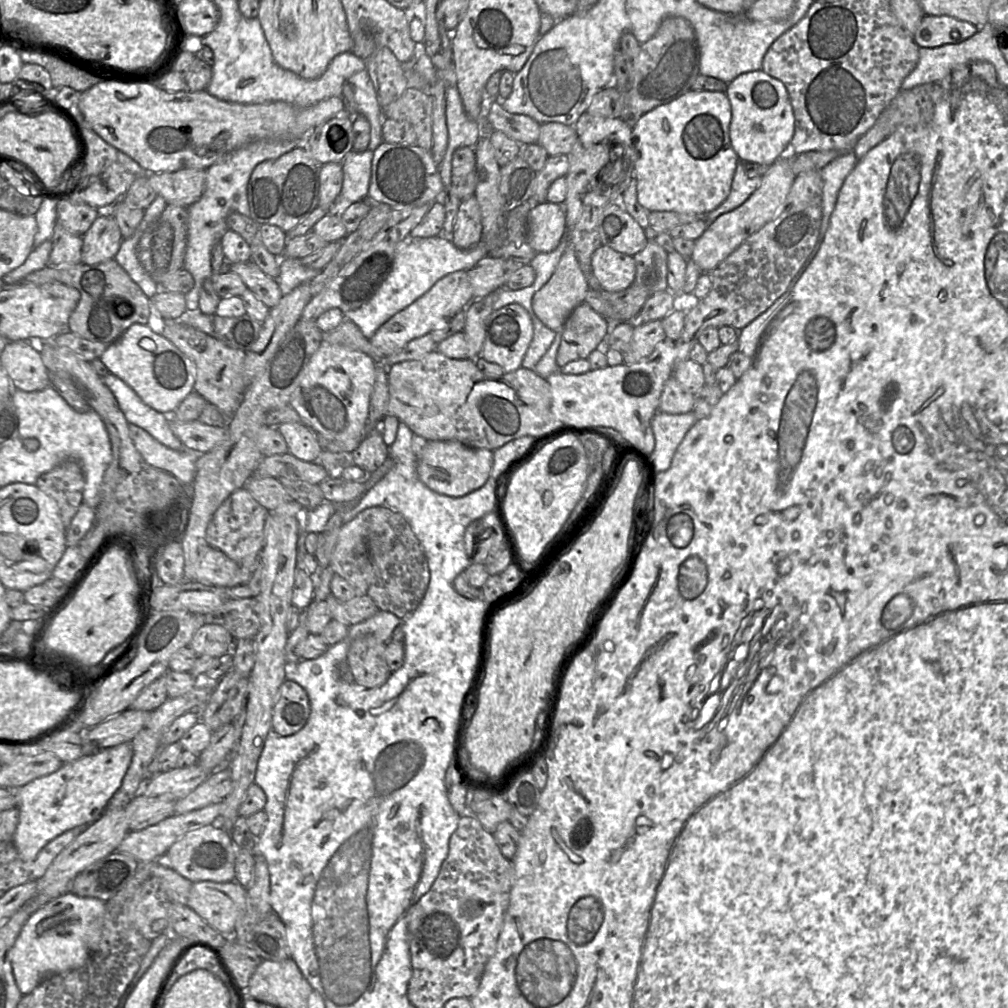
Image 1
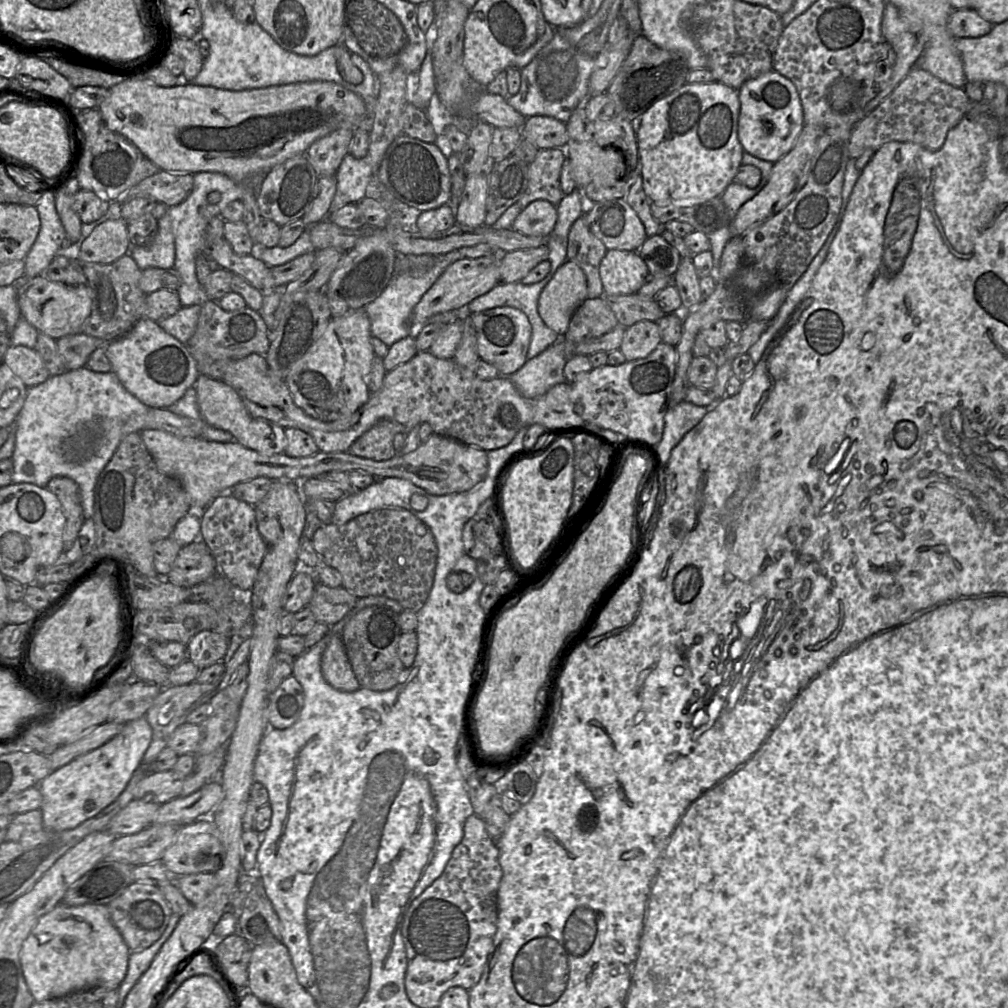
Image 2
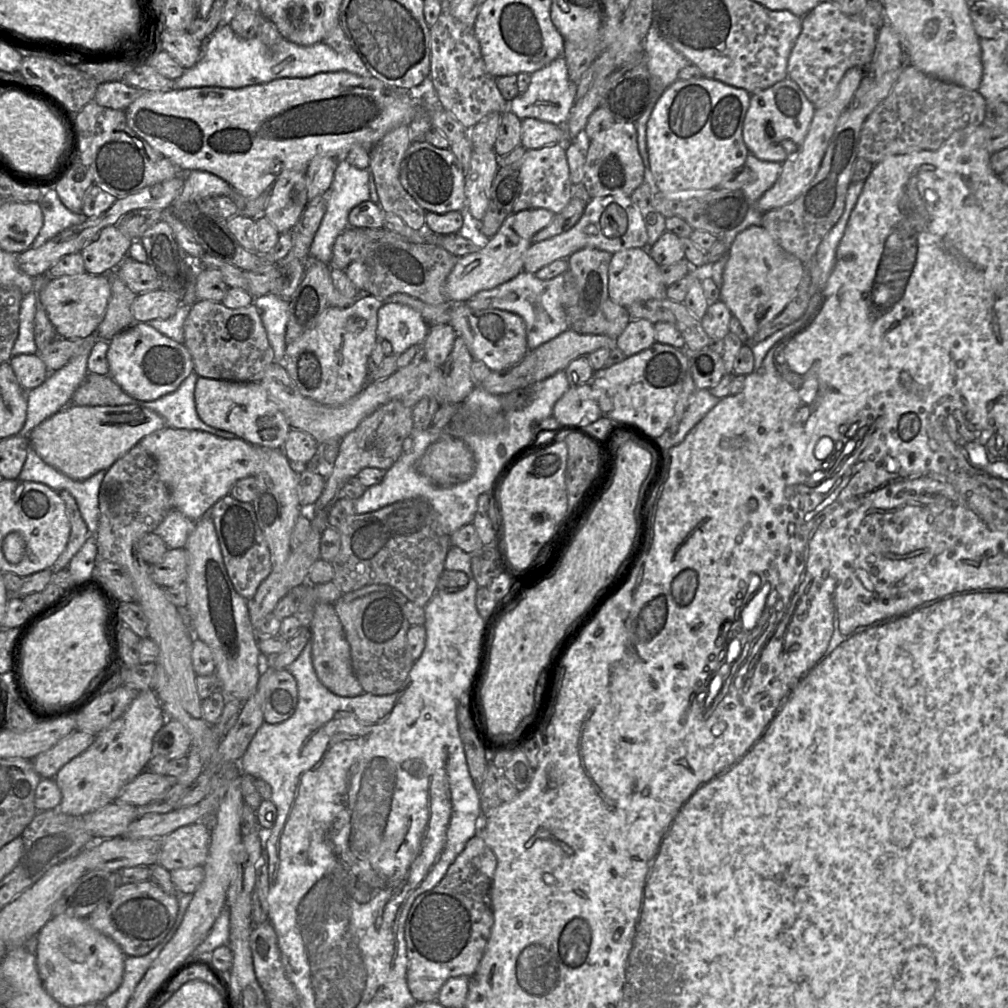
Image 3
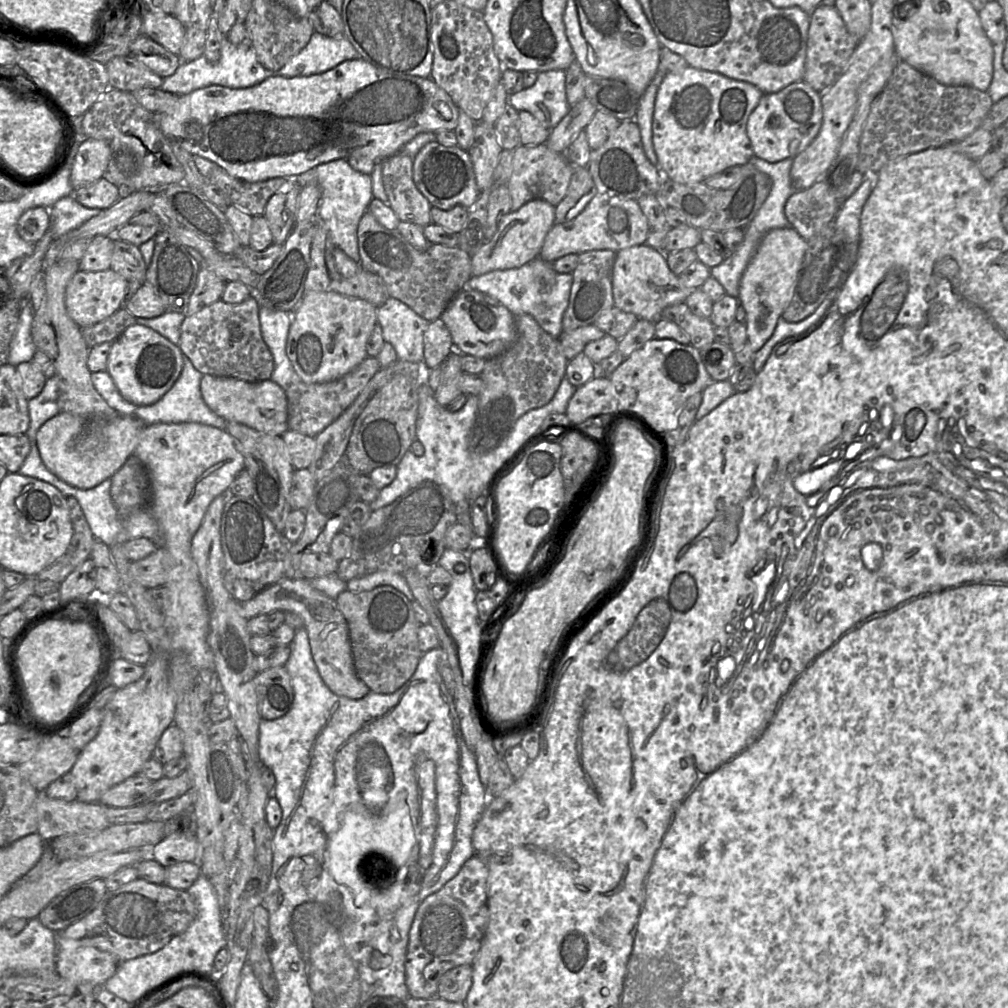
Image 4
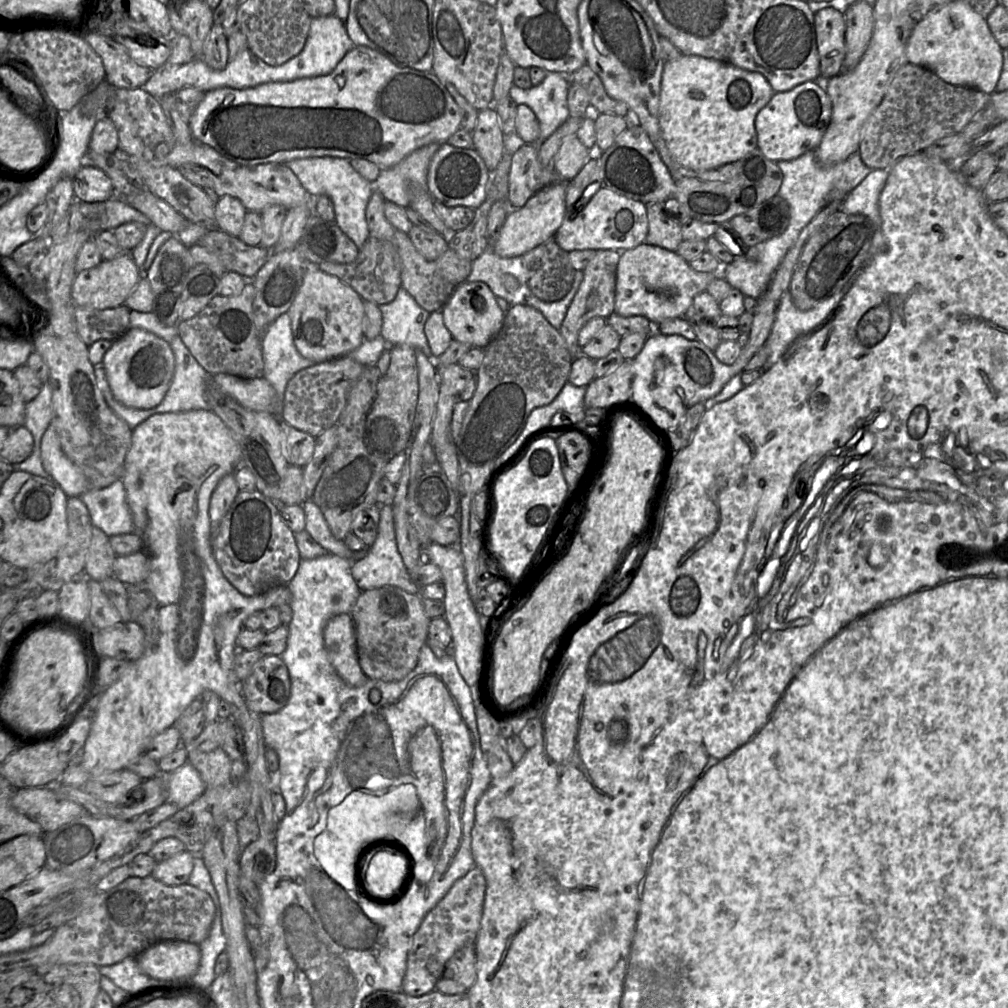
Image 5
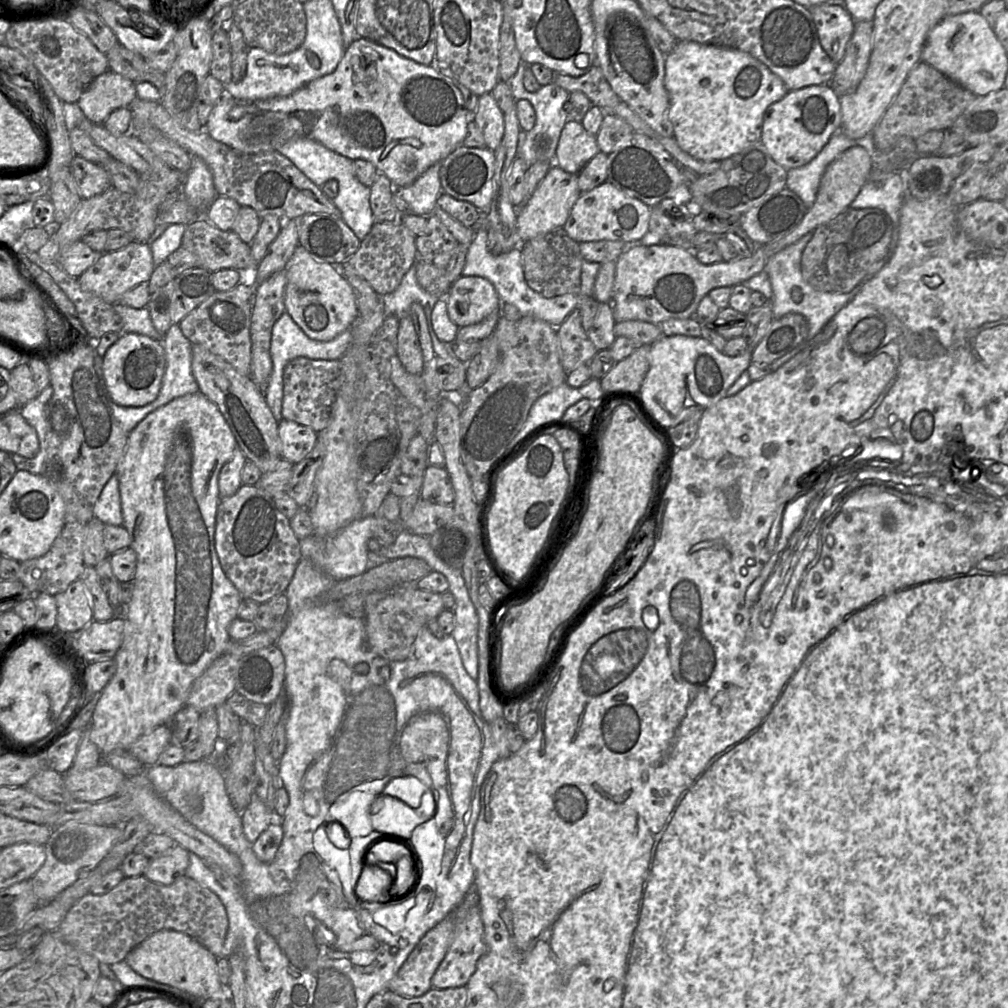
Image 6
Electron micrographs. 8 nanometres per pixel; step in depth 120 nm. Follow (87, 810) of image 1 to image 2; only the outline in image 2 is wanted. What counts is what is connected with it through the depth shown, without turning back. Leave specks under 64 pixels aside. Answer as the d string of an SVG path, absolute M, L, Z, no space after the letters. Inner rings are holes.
M143 716L124 724L121 732L107 743L53 770L37 785L42 795L44 827L51 831L73 829L110 805L139 767L151 738L151 726Z

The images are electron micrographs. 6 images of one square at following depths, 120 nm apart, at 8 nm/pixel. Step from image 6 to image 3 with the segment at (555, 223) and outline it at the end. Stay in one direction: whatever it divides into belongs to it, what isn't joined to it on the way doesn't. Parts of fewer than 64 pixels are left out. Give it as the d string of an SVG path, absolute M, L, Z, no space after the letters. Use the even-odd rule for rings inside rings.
M532 208L511 213L499 230L478 251L458 257L445 283L449 301L465 303L476 293L501 285L523 271L525 254L532 245L532 237L547 227L555 214L545 208Z

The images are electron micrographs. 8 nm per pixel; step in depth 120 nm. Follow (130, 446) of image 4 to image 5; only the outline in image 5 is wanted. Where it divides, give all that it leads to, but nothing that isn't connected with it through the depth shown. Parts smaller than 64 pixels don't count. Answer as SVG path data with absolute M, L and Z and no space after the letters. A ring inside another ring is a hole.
M51 424L41 440L41 462L68 498L79 497L90 489L88 479L63 452L58 434Z

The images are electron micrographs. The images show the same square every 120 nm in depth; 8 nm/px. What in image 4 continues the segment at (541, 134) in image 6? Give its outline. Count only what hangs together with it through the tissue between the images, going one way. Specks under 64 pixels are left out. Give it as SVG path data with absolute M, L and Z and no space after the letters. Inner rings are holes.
M566 70L538 72L535 84L508 96L517 111L528 111L545 127L553 129L570 111L566 98Z

